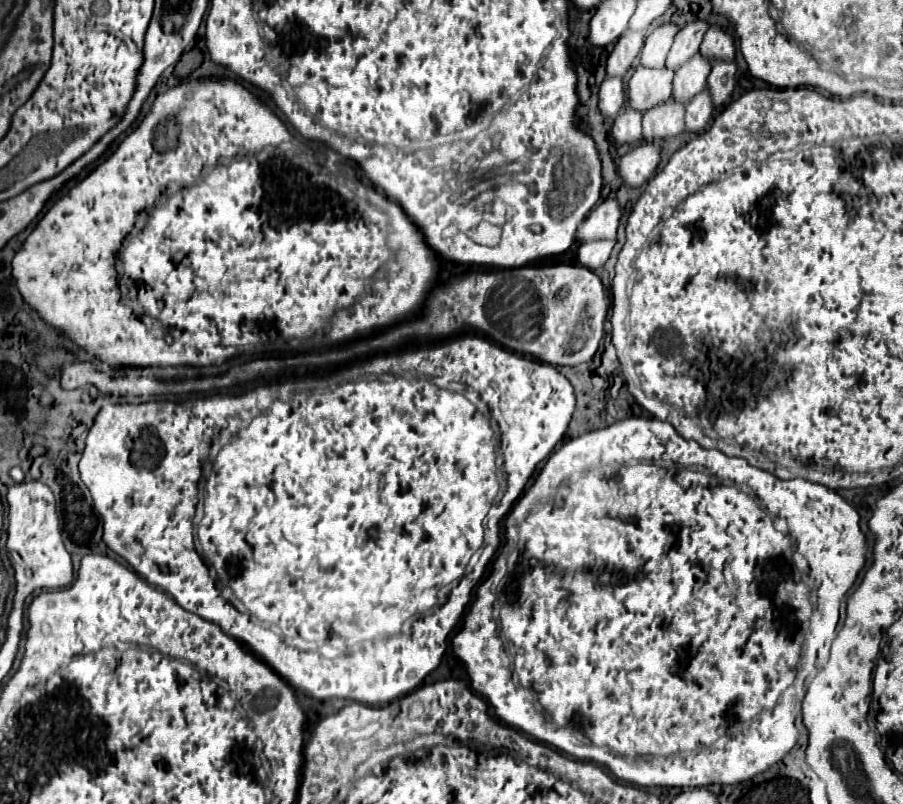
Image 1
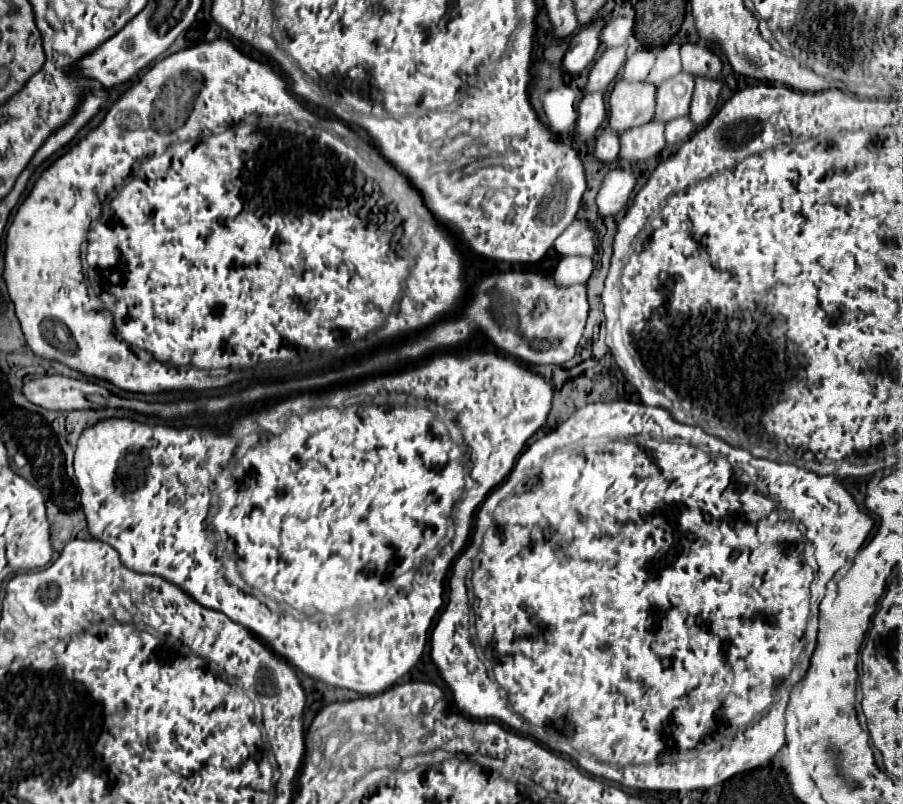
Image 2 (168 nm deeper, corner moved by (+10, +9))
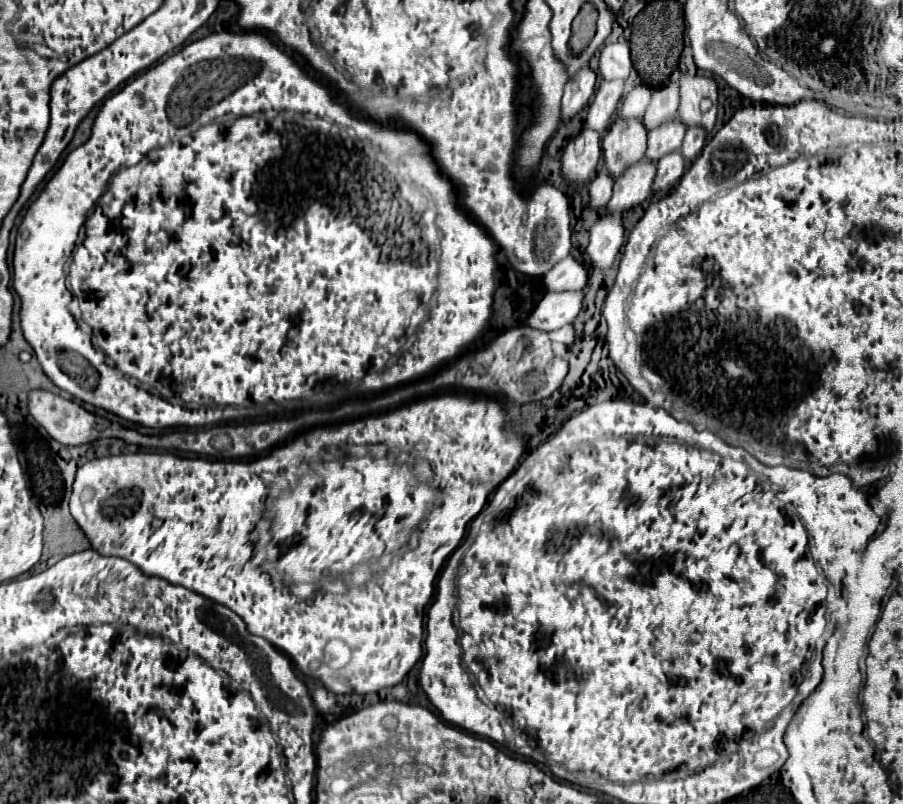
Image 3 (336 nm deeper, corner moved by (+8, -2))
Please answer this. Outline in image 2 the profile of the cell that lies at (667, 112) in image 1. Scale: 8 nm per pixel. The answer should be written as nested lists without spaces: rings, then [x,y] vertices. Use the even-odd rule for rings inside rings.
[[[651,120],[649,124],[641,128],[631,128],[621,134],[621,152],[619,162],[627,166],[635,166],[639,162],[645,162],[649,158],[655,158],[665,148],[665,136],[663,136],[665,124]]]

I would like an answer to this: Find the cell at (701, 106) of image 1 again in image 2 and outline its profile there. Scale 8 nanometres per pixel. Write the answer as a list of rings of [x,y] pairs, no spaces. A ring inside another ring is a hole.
[[[683,116],[683,118],[671,120],[665,126],[665,140],[669,146],[677,146],[677,144],[683,144],[691,136],[691,132],[693,132],[693,124],[689,116]]]

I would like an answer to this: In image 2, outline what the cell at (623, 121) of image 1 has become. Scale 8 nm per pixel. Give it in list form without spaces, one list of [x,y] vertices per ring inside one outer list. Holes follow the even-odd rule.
[[[605,128],[603,134],[595,140],[595,158],[601,164],[613,164],[617,162],[617,154],[619,154],[619,136],[617,132]]]

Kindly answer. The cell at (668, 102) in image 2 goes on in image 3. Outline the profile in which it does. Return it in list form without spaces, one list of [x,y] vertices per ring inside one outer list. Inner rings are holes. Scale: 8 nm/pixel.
[[[673,117],[673,121],[663,123],[655,129],[649,131],[649,147],[647,147],[647,157],[649,159],[661,159],[663,155],[675,151],[681,147],[683,137],[685,137],[685,123],[679,121],[679,117]]]

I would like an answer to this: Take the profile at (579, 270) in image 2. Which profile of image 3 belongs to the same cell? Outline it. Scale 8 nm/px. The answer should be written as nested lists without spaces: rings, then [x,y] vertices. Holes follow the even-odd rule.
[[[585,289],[577,291],[549,291],[535,311],[529,315],[527,325],[539,327],[545,331],[553,331],[571,323],[581,311],[581,303],[585,297]]]

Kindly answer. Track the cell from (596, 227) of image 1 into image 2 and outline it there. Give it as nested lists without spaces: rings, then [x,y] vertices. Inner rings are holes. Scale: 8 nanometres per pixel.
[[[573,220],[567,230],[555,240],[555,250],[561,256],[593,256],[593,230],[587,220]]]

